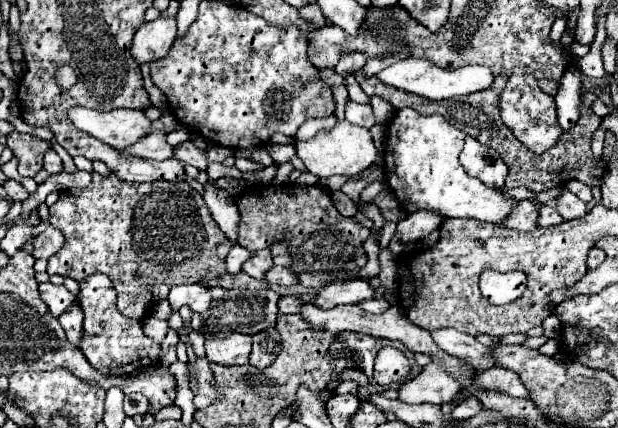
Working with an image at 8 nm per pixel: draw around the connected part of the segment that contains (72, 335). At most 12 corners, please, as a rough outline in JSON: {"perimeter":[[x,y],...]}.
{"perimeter":[[72,306],[58,318],[66,338],[80,348],[82,310]]}

